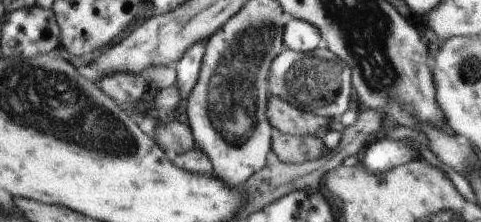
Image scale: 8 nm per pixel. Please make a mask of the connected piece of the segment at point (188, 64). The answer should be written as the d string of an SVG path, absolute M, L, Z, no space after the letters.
M205 41L195 42L193 46L187 48L181 59L173 64L175 70L174 83L177 90L179 90L179 100L187 100L197 82L205 44Z

